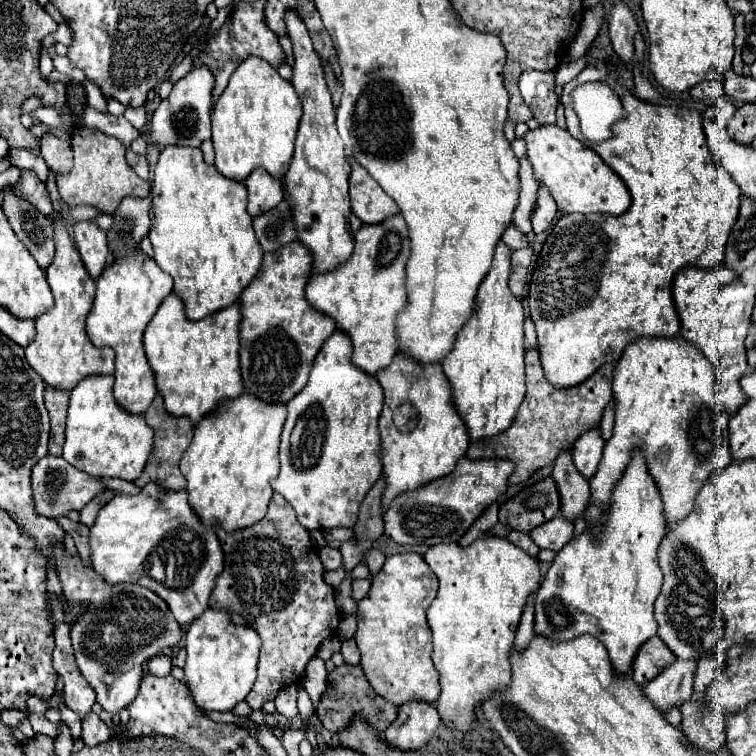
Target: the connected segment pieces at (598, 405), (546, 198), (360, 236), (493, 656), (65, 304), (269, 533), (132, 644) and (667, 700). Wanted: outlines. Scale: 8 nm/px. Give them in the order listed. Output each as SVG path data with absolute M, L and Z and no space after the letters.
M525 353L527 367L527 395L517 411L513 425L497 437L483 439L479 443L471 443L467 455L471 459L509 459L515 463L515 473L509 477L509 483L527 481L537 469L553 465L557 455L565 449L571 449L579 435L589 429L595 429L601 421L605 407L613 401L611 379L613 365L601 365L601 369L571 389L555 389L543 375L543 367L539 361L539 353Z
M539 187L537 203L535 203L535 209L531 211L531 225L533 225L533 233L543 233L543 231L551 225L555 213L557 213L555 199L549 195L547 187Z
M401 215L385 219L385 223L379 225L363 225L355 233L355 251L351 259L337 267L335 271L329 271L325 275L313 275L307 283L307 301L313 309L319 313L335 319L335 325L341 333L349 335L353 343L353 365L365 371L367 375L377 375L377 371L389 367L391 359L397 353L397 339L395 339L395 315L405 307L407 293L405 293L405 263L409 257L409 235L407 235L407 223Z
M481 537L469 547L459 547L455 543L435 545L425 553L425 561L439 579L439 593L427 609L427 621L433 631L433 663L441 681L441 695L435 707L447 727L459 733L469 733L473 729L475 709L497 691L505 691L511 683L509 655L513 651L523 607L529 595L533 595L541 585L539 561L499 537Z
M61 219L55 221L55 261L47 269L47 281L55 297L55 307L45 315L37 317L37 337L25 349L29 365L41 375L45 387L71 391L77 383L89 375L113 375L115 373L115 353L109 347L93 347L85 333L85 319L91 311L95 297L95 281L83 267L83 261L63 225Z
M275 493L269 505L269 513L257 525L247 527L243 531L225 533L217 529L217 537L225 551L225 569L217 577L215 589L209 599L211 609L225 609L229 613L239 613L251 629L261 637L261 655L259 655L259 677L255 681L253 691L247 695L247 703L251 709L261 709L265 701L273 701L277 693L285 685L297 683L307 663L315 657L323 639L333 637L337 633L337 625L341 621L339 611L335 607L335 591L323 579L325 569L319 561L317 547L313 547L307 529L297 521L293 507Z
M63 545L55 547L57 571L63 585L63 595L69 603L87 603L87 613L71 625L71 641L81 675L93 687L97 703L111 715L119 715L139 691L141 663L151 653L165 647L177 647L181 641L181 627L173 619L167 603L153 591L135 583L105 583L91 567L85 567L79 557L71 557Z
M677 659L669 669L657 675L651 683L643 685L643 695L661 711L667 713L673 707L681 707L693 695L695 661Z

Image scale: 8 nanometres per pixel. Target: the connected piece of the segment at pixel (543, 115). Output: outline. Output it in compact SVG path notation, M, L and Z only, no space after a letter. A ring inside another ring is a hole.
M559 65L553 71L525 71L519 79L519 91L539 125L555 123L555 111L559 105L559 95L555 93L557 69Z

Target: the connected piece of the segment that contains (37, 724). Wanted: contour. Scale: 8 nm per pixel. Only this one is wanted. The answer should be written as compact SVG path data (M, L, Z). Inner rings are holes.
M29 715L29 723L31 727L35 729L35 733L43 733L43 735L49 735L51 739L57 737L57 723L51 723L47 721L45 715Z

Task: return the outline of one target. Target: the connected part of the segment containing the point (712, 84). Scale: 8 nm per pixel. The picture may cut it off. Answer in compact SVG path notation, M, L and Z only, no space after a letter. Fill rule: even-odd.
M703 81L699 85L695 85L691 89L691 95L695 99L703 99L703 101L715 101L723 95L723 81Z

